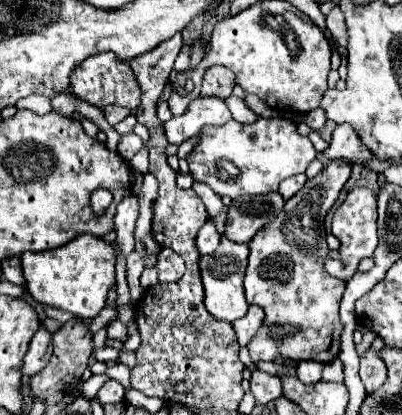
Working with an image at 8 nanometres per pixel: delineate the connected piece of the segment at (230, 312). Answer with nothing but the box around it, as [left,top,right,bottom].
[201,236,249,322]

